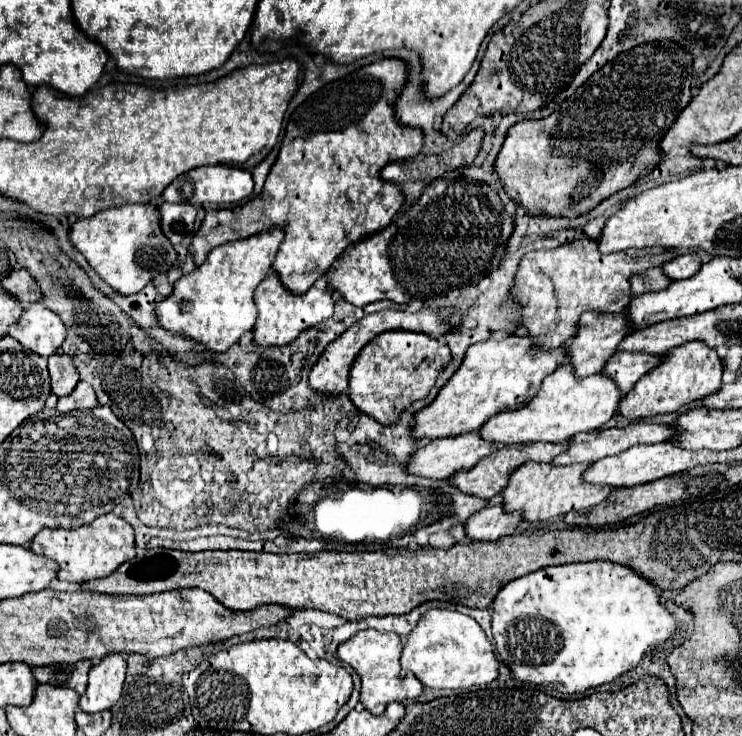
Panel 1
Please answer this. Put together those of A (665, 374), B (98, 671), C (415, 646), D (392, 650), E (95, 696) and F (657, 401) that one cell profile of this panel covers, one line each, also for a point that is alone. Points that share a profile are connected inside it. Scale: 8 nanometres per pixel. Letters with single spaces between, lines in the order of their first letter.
A F
B E
C
D

